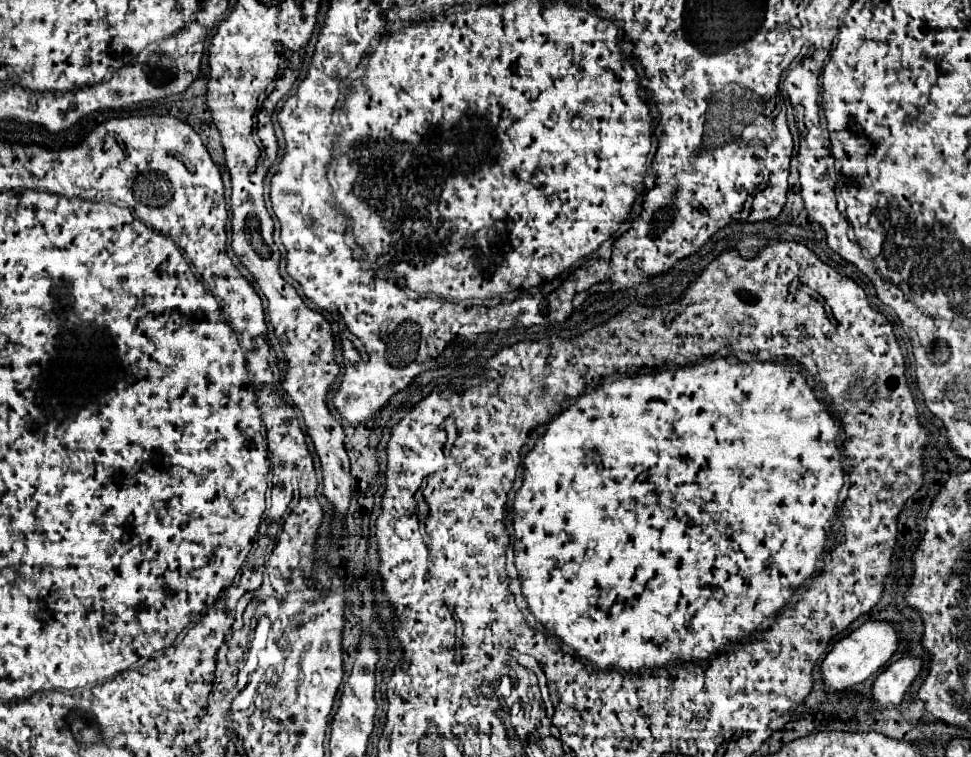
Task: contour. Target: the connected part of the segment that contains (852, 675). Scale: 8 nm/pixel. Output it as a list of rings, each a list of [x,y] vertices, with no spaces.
[[[866,622],[866,624],[862,624],[850,636],[838,640],[834,644],[834,648],[828,652],[828,656],[824,658],[824,662],[820,666],[822,680],[824,680],[824,692],[836,694],[836,692],[850,690],[852,686],[864,682],[866,678],[876,674],[890,660],[896,646],[898,646],[898,634],[896,634],[894,624],[888,624],[888,622]]]

